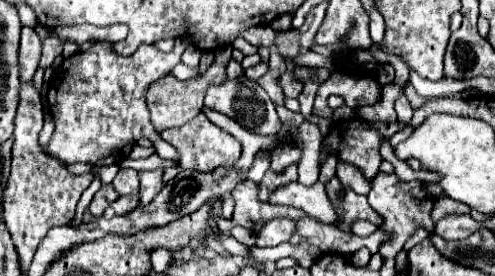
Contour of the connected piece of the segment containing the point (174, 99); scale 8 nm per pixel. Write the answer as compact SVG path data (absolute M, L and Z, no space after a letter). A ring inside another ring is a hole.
M225 46L225 48L215 50L215 60L207 68L205 74L193 76L189 80L177 80L173 74L167 74L161 80L153 82L147 92L147 106L151 112L151 124L155 126L155 130L163 132L167 128L175 128L175 126L179 128L179 126L187 124L189 120L193 120L193 116L203 110L203 96L207 94L207 86L215 86L215 84L221 84L223 80L227 80L229 60L231 60L231 46Z

